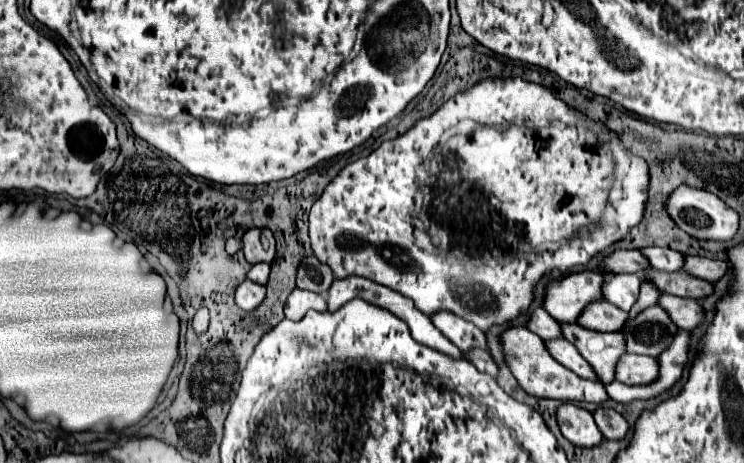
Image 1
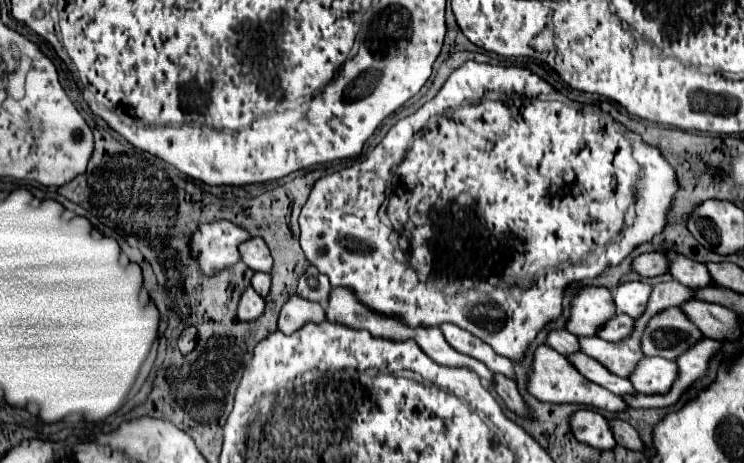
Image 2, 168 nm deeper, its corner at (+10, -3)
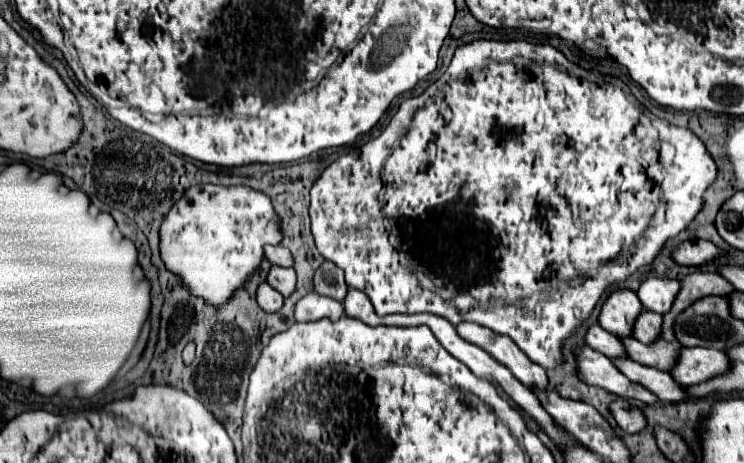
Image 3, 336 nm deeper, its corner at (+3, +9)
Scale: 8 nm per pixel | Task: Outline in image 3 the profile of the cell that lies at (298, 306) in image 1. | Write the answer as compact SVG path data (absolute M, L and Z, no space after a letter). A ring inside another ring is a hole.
M309 292L295 306L297 322L311 322L311 320L321 320L321 318L339 320L341 316L343 316L343 304L329 296L321 296L317 292Z

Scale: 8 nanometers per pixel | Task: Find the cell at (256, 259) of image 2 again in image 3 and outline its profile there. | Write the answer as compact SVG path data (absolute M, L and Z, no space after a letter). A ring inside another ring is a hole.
M265 246L263 250L265 250L265 258L271 264L293 266L293 258L291 258L291 252L287 252L287 248L283 248L283 246Z

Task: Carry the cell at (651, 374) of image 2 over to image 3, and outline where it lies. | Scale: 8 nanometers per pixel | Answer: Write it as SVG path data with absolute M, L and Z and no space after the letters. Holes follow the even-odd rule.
M681 348L669 374L677 384L687 386L709 380L711 376L719 376L723 368L727 368L727 356L721 350Z

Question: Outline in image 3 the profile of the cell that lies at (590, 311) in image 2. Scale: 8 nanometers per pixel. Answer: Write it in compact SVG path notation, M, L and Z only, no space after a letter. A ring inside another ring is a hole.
M619 288L609 294L599 312L599 326L615 336L631 336L631 320L639 316L641 302L633 290Z

